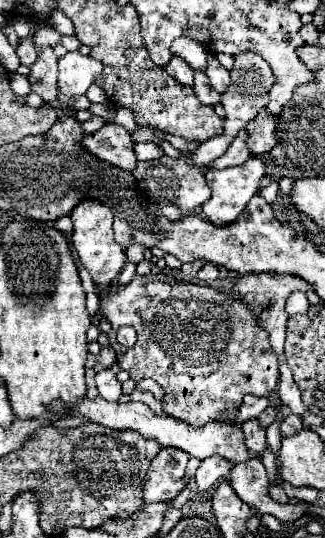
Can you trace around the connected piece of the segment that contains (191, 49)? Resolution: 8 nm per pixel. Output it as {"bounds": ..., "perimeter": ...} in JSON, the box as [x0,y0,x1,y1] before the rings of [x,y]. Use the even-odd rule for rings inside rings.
{"bounds":[172,36,208,70],"perimeter":[[[180,36],[172,42],[172,54],[192,64],[194,70],[204,70],[207,66],[208,51],[196,40],[190,40],[186,36]]]}

